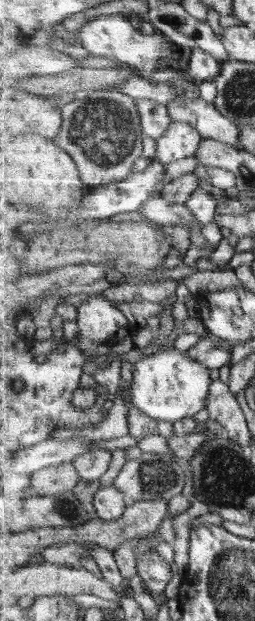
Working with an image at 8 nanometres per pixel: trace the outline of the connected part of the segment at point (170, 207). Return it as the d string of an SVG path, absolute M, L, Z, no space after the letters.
M161 194L156 198L149 196L138 207L137 213L147 219L151 224L164 227L189 227L191 229L191 236L194 234L202 234L200 222L196 220L194 212L180 203L173 203L166 201Z

